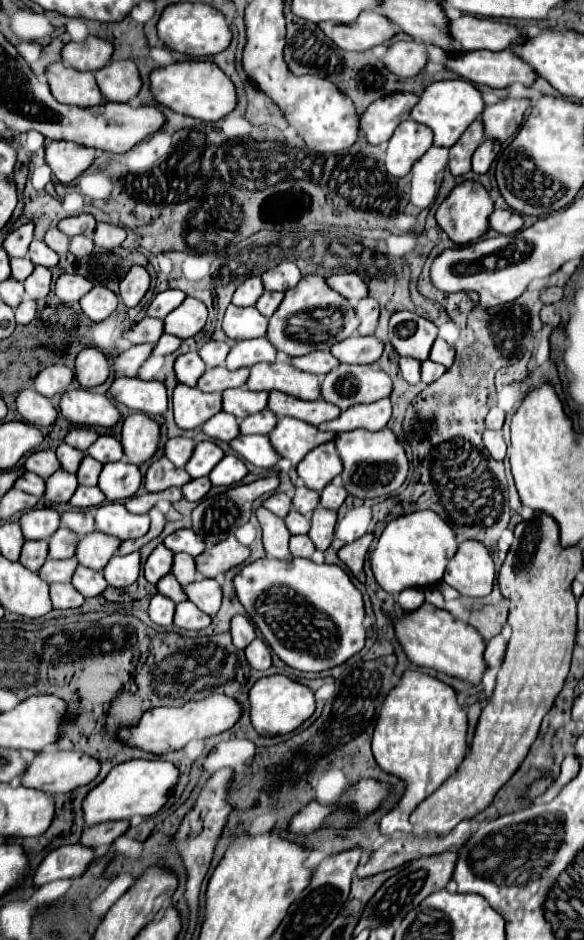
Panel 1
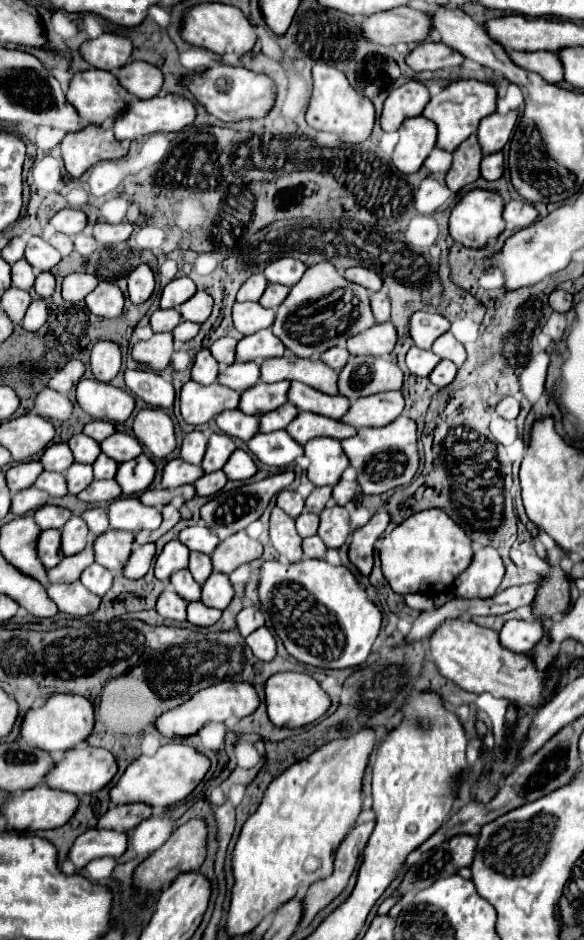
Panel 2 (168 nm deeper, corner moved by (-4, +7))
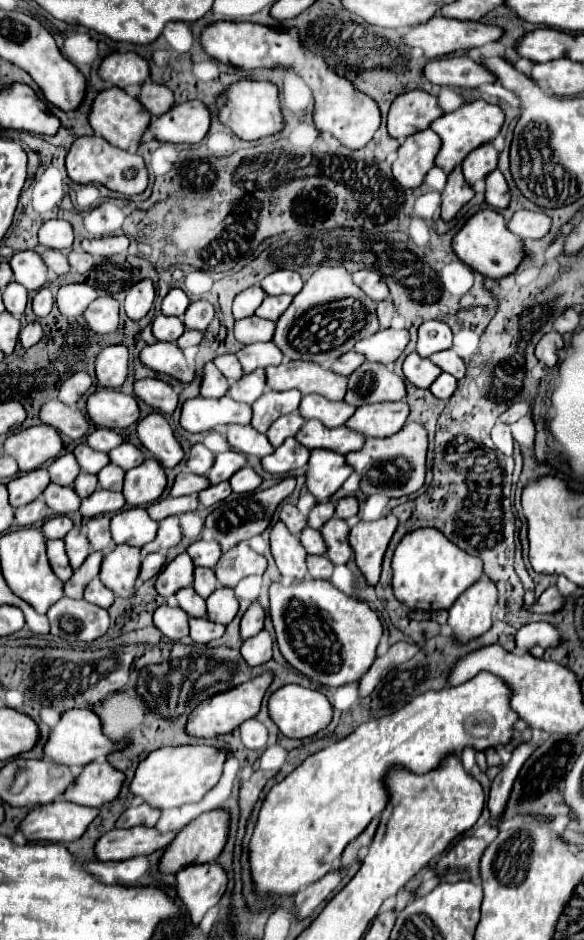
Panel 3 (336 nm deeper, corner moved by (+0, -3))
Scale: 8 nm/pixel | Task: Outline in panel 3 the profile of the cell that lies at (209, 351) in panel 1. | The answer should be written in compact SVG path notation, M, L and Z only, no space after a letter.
M234 354L218 356L218 358L214 360L214 364L216 364L216 368L218 368L230 382L236 382L236 380L240 380L240 378L244 376L242 366L240 366L240 362L238 362L238 358L236 358Z

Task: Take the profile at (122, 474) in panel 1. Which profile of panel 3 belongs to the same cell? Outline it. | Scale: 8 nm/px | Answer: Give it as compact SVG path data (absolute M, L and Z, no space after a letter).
M148 458L144 464L126 472L124 498L130 506L148 506L156 502L166 490L168 478L156 458Z

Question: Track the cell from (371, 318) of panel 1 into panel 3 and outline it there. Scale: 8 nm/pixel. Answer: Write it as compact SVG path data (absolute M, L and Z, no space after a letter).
M390 298L378 302L378 320L380 320L380 326L382 328L388 328L390 326L394 314L396 314L396 308L392 306L392 300Z

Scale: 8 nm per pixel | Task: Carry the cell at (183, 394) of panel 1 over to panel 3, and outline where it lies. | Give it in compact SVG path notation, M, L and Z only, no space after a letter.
M222 396L216 400L194 398L184 402L180 424L188 432L206 432L218 424L250 424L252 408L248 404L240 404L230 396Z

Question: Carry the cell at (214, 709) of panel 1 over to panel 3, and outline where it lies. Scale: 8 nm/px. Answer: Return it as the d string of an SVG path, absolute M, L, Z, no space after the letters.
M266 670L246 684L240 684L228 692L222 692L222 694L216 694L212 698L204 700L200 706L196 706L196 710L188 718L188 726L186 726L188 734L194 738L216 738L216 736L232 732L234 728L238 728L248 718L254 718L260 712L264 694L266 694L268 686L272 684L272 680L274 680L274 674L270 670Z

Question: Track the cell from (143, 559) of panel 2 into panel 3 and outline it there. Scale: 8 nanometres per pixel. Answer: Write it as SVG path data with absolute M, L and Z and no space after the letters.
M156 552L156 554L148 554L144 560L142 560L142 570L140 570L140 578L138 578L138 584L154 578L160 574L160 570L164 568L166 564L166 552Z

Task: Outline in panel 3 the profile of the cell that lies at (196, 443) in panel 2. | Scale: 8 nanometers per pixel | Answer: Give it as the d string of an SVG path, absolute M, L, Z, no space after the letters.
M194 444L192 450L190 450L190 456L188 456L188 464L186 468L192 472L192 474L208 474L208 470L212 468L214 464L214 454L204 446L204 444Z

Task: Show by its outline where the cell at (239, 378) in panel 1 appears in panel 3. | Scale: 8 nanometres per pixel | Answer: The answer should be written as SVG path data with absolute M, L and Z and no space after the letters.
M262 368L254 370L252 374L244 374L238 382L234 382L228 390L228 394L244 404L256 402L266 392L266 374Z

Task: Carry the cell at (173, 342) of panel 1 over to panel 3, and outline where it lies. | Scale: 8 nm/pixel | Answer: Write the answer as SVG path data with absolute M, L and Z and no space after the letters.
M186 330L184 334L182 334L182 338L178 340L178 346L184 350L184 348L188 348L188 346L196 346L196 344L200 344L200 340L202 340L202 332L198 332L198 330Z

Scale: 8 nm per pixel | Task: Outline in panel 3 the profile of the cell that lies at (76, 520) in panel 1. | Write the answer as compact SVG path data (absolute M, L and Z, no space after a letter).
M96 516L90 518L86 524L86 536L90 540L92 550L106 550L112 542L110 536L110 516Z

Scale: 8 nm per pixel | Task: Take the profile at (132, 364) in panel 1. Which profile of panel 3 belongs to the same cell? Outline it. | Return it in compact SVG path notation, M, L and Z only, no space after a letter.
M156 342L140 352L140 362L156 372L168 374L180 382L192 382L196 370L188 366L182 350L176 342Z

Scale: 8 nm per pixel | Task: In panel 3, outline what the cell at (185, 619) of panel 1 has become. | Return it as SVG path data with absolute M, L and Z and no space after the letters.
M190 618L190 638L198 644L208 644L224 634L224 626L208 618Z

